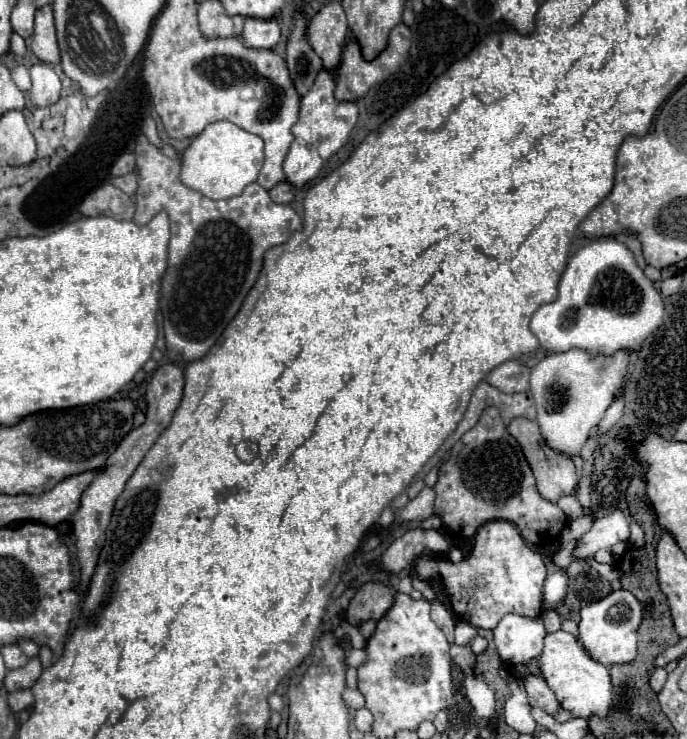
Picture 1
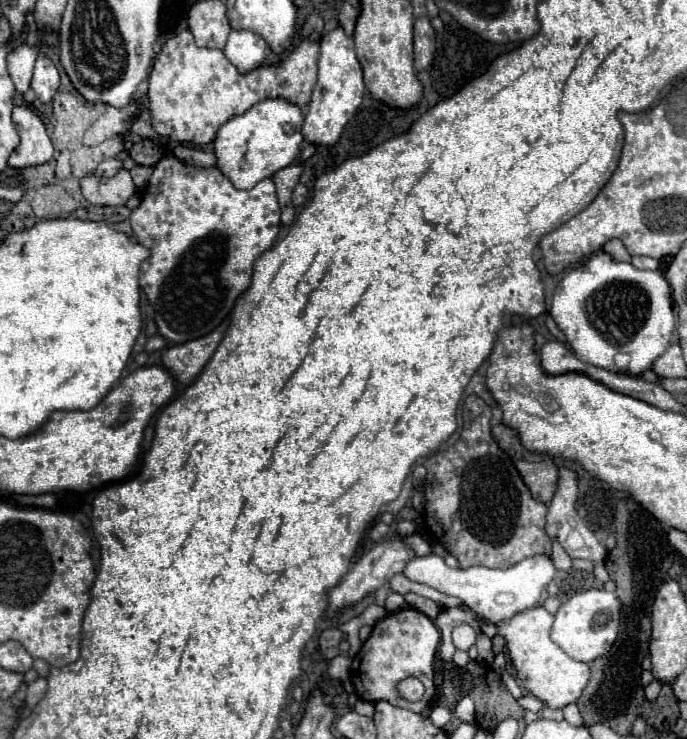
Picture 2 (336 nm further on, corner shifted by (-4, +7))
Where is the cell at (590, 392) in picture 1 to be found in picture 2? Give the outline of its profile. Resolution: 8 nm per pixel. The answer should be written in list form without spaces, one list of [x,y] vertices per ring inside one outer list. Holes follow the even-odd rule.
[[[560,468],[558,490],[556,490],[556,494],[554,494],[554,498],[548,506],[548,516],[546,516],[548,536],[556,538],[572,558],[586,558],[586,560],[592,560],[592,562],[604,562],[608,550],[596,540],[594,532],[588,530],[588,526],[580,520],[580,516],[574,508],[576,498],[578,498],[578,476],[576,476],[576,472],[570,470],[570,468]]]

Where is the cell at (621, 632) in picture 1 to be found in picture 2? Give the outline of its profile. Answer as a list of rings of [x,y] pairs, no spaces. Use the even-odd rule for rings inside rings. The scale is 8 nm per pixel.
[[[596,588],[576,592],[556,612],[550,636],[570,658],[576,658],[580,662],[592,662],[608,654],[612,644],[616,642],[620,632],[620,614],[622,614],[622,602],[614,592]]]

